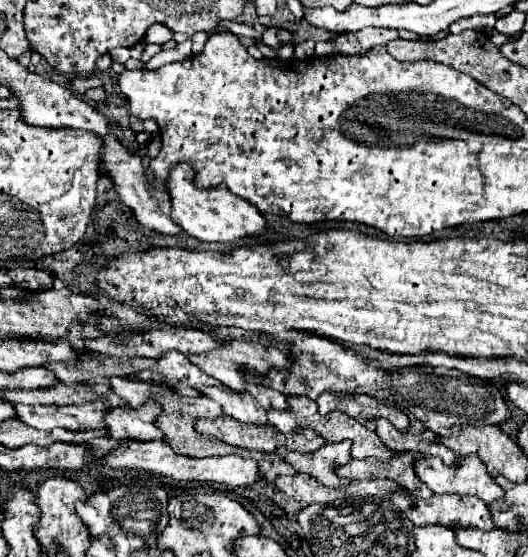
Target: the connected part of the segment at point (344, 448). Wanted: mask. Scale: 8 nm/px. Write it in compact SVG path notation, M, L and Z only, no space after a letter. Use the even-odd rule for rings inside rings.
M351 441L341 443L325 443L319 451L311 455L299 455L289 451L277 451L277 455L287 461L295 471L309 473L319 483L327 487L345 487L347 481L337 475L337 467L349 463L351 457Z

